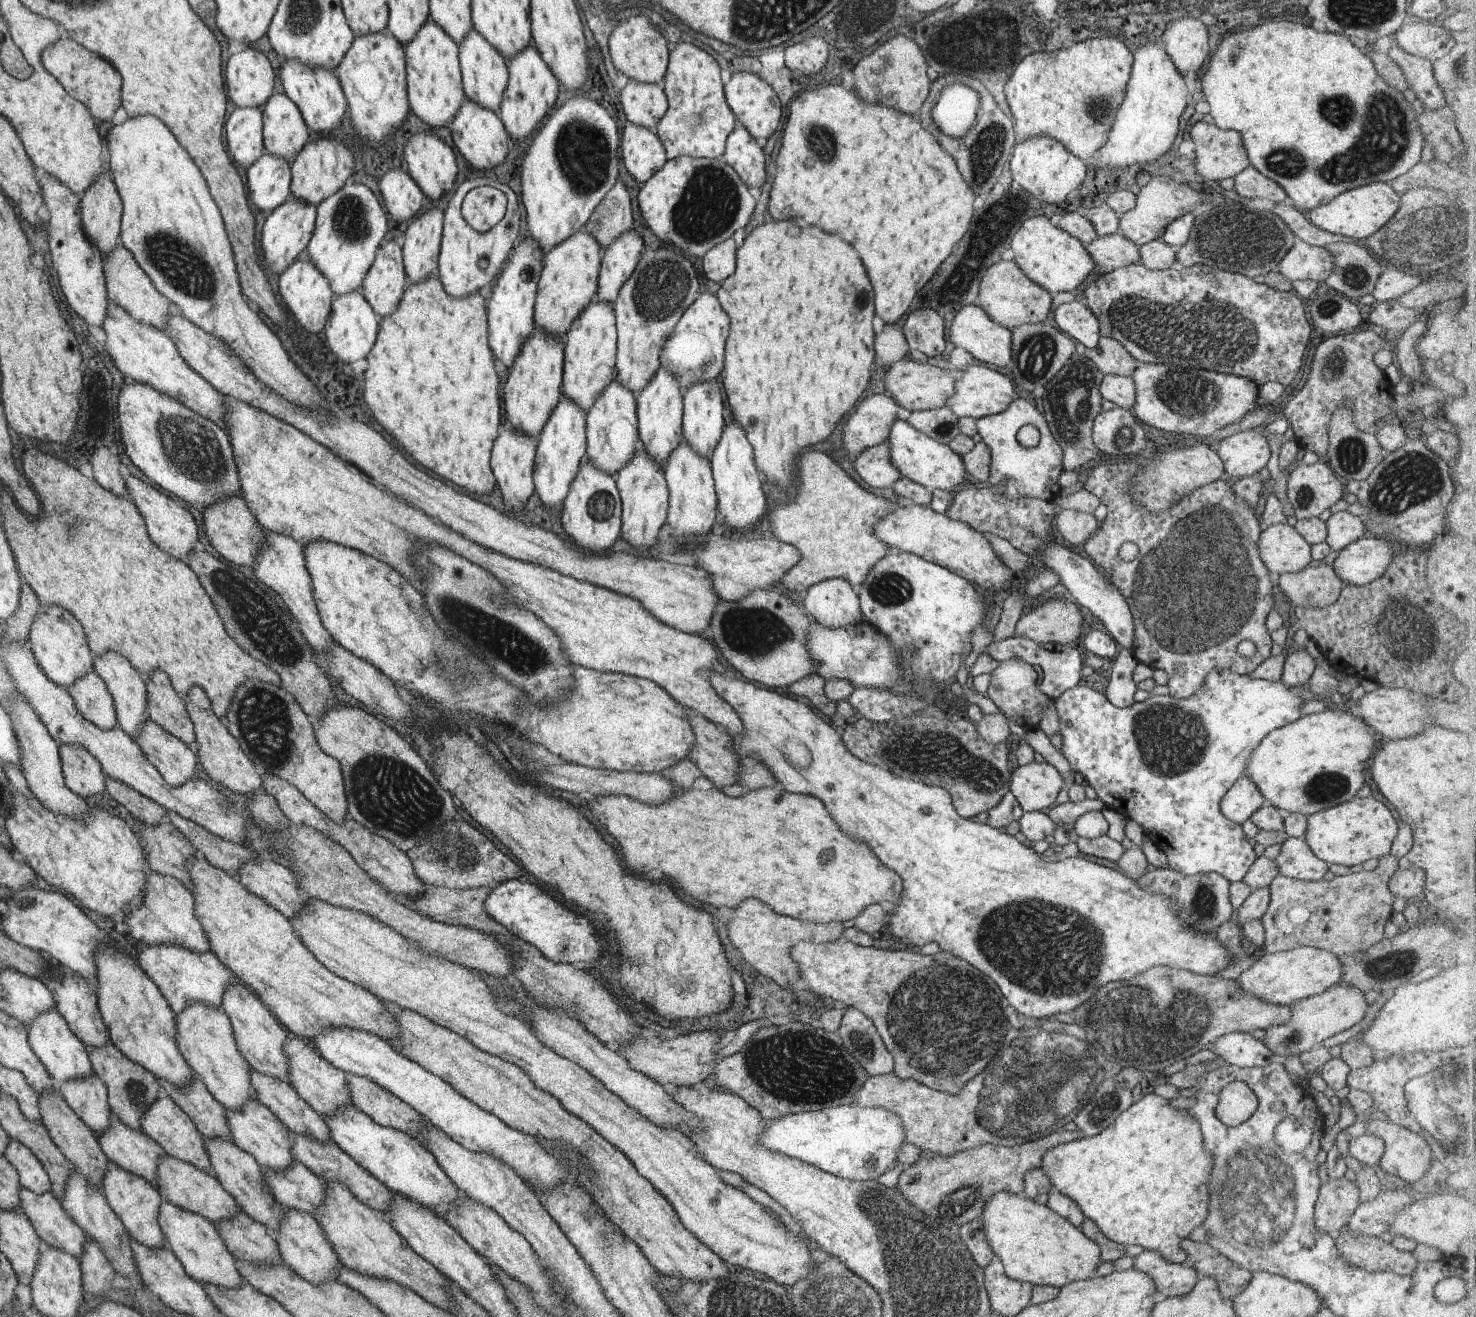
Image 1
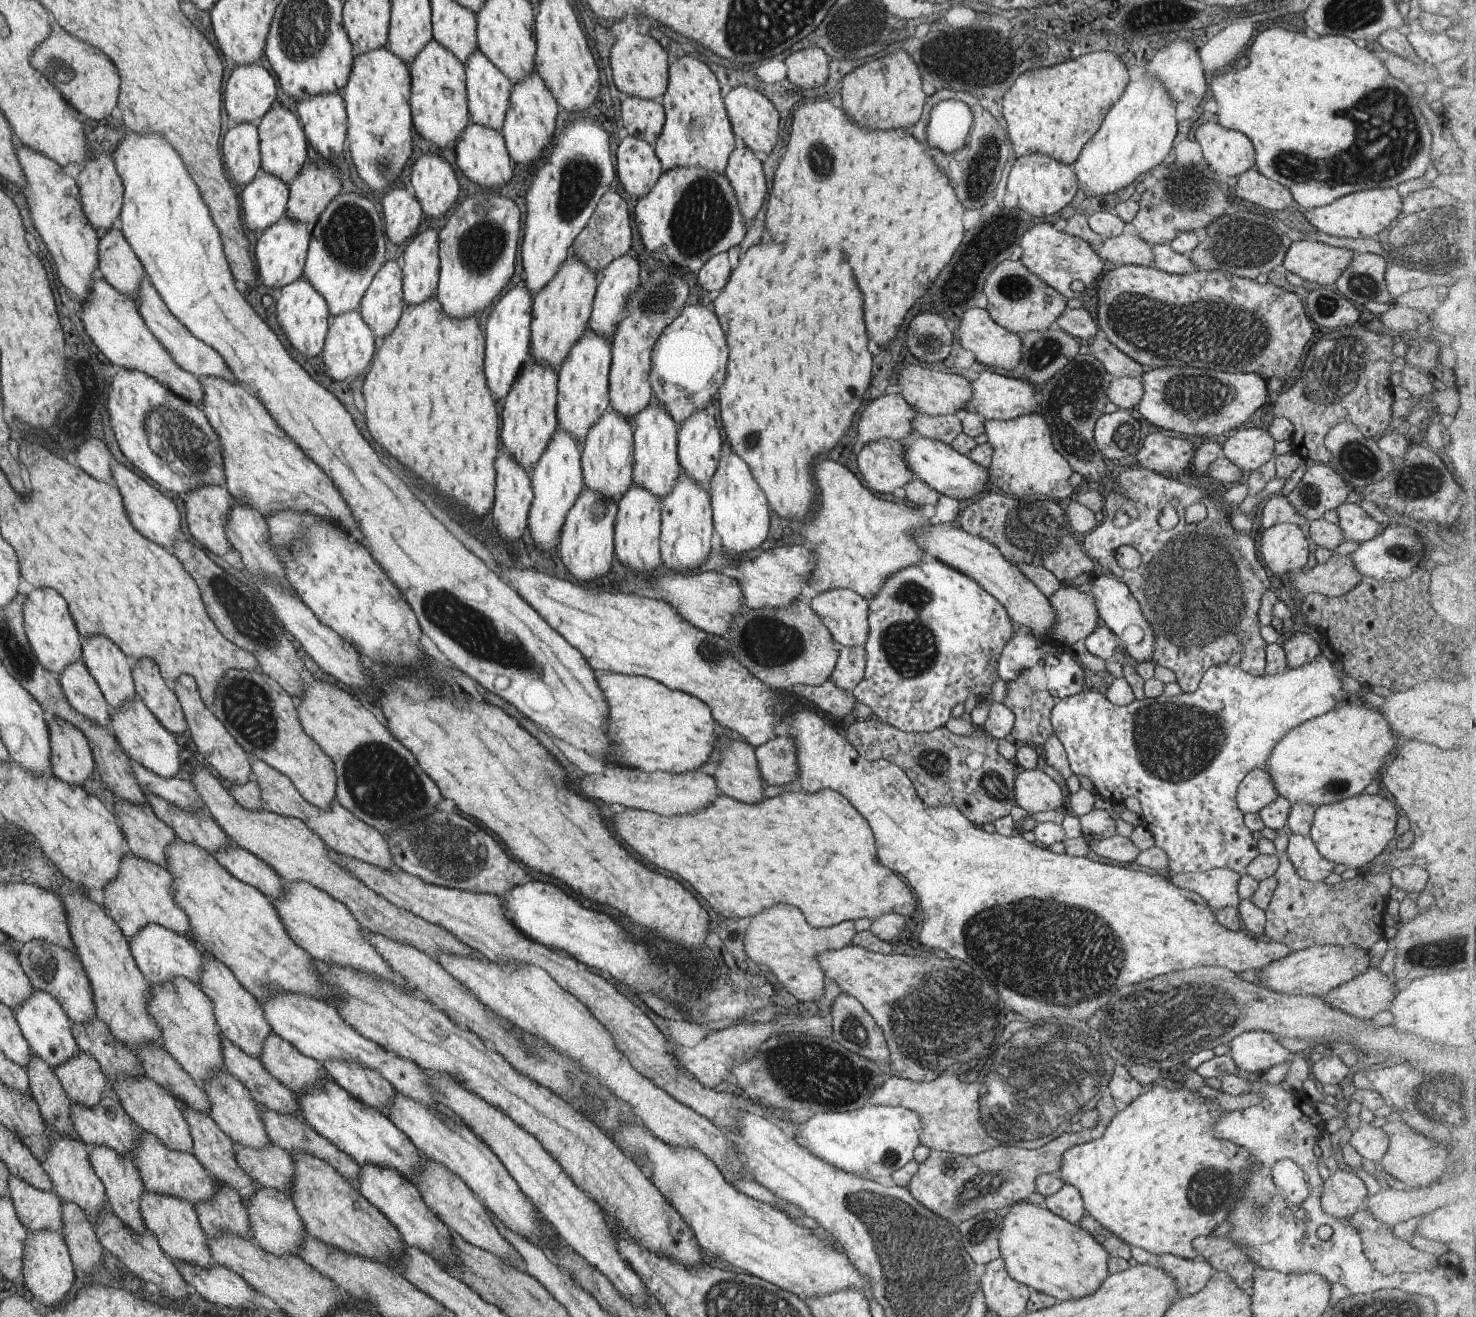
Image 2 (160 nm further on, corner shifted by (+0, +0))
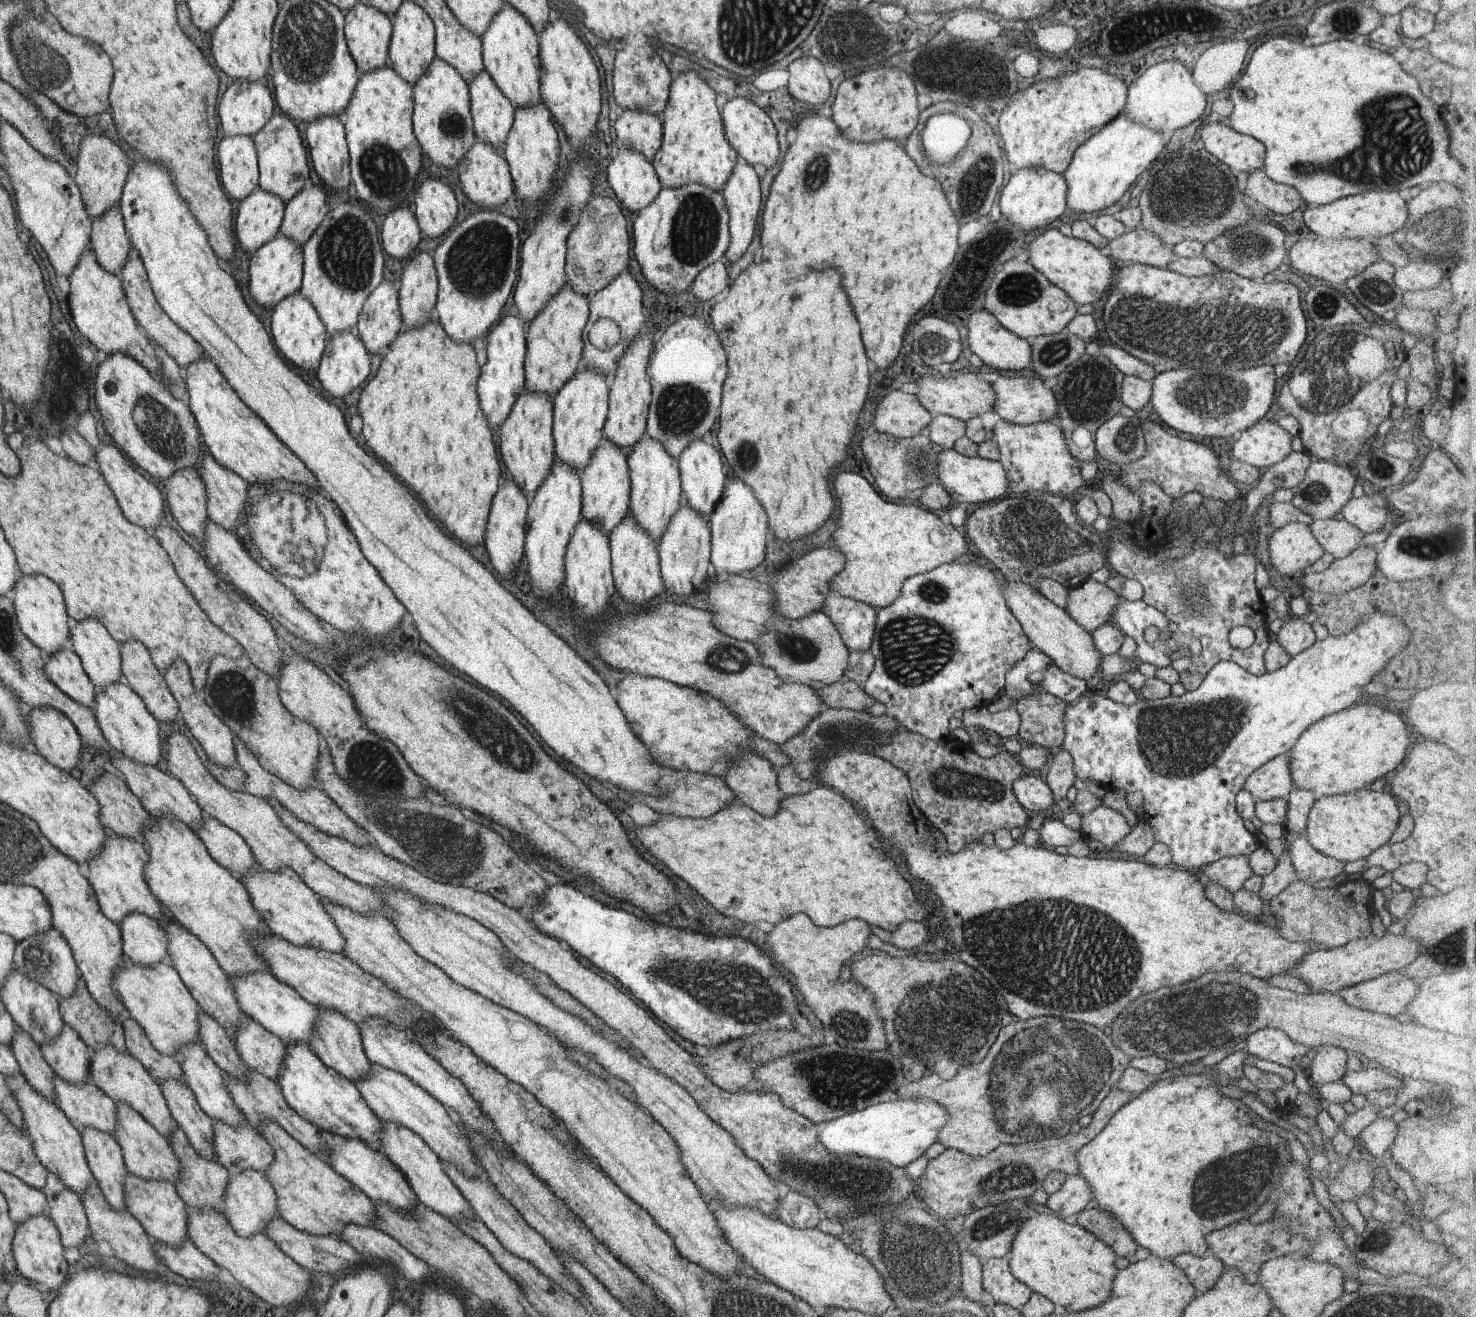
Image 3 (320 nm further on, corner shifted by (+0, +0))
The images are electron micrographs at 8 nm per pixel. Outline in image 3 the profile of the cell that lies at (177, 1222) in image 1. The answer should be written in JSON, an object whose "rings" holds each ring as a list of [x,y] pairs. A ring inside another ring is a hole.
{"rings":[[[127,1172],[124,1182],[125,1210],[142,1225],[153,1241],[161,1241],[172,1247],[180,1247],[186,1236],[187,1206],[175,1193],[169,1181],[142,1179]]]}

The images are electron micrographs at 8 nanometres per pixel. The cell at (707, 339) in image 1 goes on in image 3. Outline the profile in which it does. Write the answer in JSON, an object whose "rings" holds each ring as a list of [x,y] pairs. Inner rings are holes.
{"rings":[[[684,316],[678,321],[673,322],[673,324],[662,330],[662,334],[658,338],[655,338],[653,345],[654,350],[649,355],[648,363],[646,366],[647,380],[650,384],[650,403],[648,406],[646,427],[644,432],[653,440],[660,441],[663,445],[664,451],[671,458],[677,460],[678,456],[681,454],[681,451],[689,443],[696,441],[697,439],[708,439],[709,428],[711,428],[711,426],[715,424],[715,420],[717,420],[720,403],[720,388],[722,387],[723,381],[726,377],[726,354],[721,348],[717,333],[711,328],[710,325],[706,326],[702,323],[702,320],[696,319],[695,317]]]}

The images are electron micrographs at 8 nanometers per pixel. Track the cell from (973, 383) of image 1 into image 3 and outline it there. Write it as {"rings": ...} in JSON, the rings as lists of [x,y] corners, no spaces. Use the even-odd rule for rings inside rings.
{"rings":[[[1000,376],[990,384],[994,392],[993,411],[1001,420],[1016,425],[1030,425],[1055,420],[1056,400],[1053,391],[1045,388],[1038,376]]]}

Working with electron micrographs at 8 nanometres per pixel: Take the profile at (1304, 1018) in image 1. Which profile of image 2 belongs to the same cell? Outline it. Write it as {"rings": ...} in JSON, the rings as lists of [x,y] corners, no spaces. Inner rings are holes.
{"rings":[[[1383,937],[1378,939],[1370,949],[1368,949],[1368,957],[1370,958],[1371,964],[1369,964],[1368,969],[1359,976],[1356,976],[1354,979],[1351,979],[1349,982],[1334,988],[1332,991],[1329,991],[1324,997],[1323,1000],[1325,1003],[1332,1005],[1340,1011],[1345,1011],[1348,1015],[1353,1015],[1355,1018],[1363,1020],[1373,1020],[1376,1014],[1380,1014],[1383,1010],[1389,1010],[1394,996],[1398,993],[1393,989],[1393,982],[1383,975],[1380,970],[1377,968],[1378,963],[1381,960],[1387,949],[1388,941]]]}

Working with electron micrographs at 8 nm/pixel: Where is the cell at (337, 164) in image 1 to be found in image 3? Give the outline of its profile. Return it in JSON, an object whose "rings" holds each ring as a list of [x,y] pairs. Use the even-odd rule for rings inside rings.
{"rings":[[[314,181],[287,201],[279,232],[302,246],[311,238],[328,213],[327,196],[321,192],[321,185]]]}

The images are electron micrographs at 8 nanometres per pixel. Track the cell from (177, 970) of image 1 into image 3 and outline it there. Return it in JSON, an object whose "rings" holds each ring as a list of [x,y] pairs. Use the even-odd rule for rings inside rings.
{"rings":[[[131,911],[118,922],[121,932],[121,949],[125,958],[149,966],[167,960],[169,938],[162,924],[147,918],[143,913]]]}

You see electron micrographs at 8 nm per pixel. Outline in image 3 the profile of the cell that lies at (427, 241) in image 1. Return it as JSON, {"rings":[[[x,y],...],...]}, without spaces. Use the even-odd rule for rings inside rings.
{"rings":[[[422,250],[403,263],[398,295],[405,328],[416,329],[432,318],[435,290],[438,290],[435,271],[433,258]]]}

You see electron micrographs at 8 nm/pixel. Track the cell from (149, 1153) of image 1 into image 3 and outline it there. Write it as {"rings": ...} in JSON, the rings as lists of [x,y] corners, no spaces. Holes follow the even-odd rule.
{"rings":[[[54,1074],[52,1078],[55,1104],[65,1113],[81,1134],[87,1127],[110,1133],[117,1120],[117,1106],[102,1089],[93,1083],[75,1084]]]}

